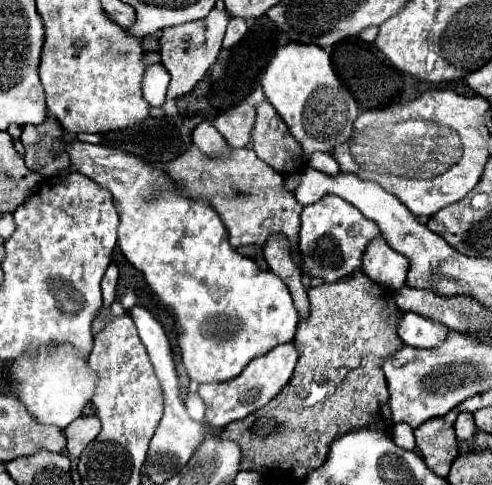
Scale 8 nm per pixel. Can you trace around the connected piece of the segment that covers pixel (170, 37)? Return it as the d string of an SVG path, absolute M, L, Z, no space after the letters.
M214 7L208 17L200 21L192 21L186 25L178 25L172 29L162 29L162 35L158 39L160 43L160 57L162 65L170 73L170 85L166 99L176 99L186 95L208 71L208 67L216 61L220 49L222 49L222 37L226 33L226 25L230 21L230 15L226 9Z

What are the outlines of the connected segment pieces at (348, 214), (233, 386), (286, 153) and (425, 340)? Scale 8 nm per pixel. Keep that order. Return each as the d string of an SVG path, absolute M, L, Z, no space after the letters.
M324 195L318 203L306 205L300 221L302 227L298 235L298 247L302 273L310 279L320 279L322 283L334 283L360 269L366 243L380 235L376 223L368 221L354 205L336 195Z
M292 343L286 345L278 345L276 349L272 349L270 353L256 357L248 363L248 367L234 379L224 381L224 383L206 383L198 387L198 393L206 405L206 417L204 423L214 427L214 429L224 429L228 423L238 421L254 411L258 411L260 407L264 407L270 399L274 399L280 389L288 383L294 365L296 365L296 349Z
M266 99L256 105L252 149L264 163L274 167L282 175L292 173L298 167L300 147L292 139L286 123Z
M404 313L404 317L398 323L398 335L400 339L418 349L432 349L446 341L450 329L442 323L436 323L424 315L418 313Z

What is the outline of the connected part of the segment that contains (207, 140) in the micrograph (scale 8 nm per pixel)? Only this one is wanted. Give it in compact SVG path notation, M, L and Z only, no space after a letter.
M202 121L192 132L192 143L200 147L206 155L216 155L228 147L226 141L222 141L222 135L214 129L210 121Z

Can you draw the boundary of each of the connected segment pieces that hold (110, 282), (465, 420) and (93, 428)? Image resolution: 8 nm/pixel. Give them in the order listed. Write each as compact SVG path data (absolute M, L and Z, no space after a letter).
M111 262L101 281L103 306L108 308L116 299L116 286L119 279L119 269Z
M460 413L454 427L456 427L456 437L462 441L472 439L472 435L476 433L476 425L474 425L474 419L470 413Z
M78 417L66 429L66 451L70 457L78 457L88 443L92 443L100 433L98 417Z

